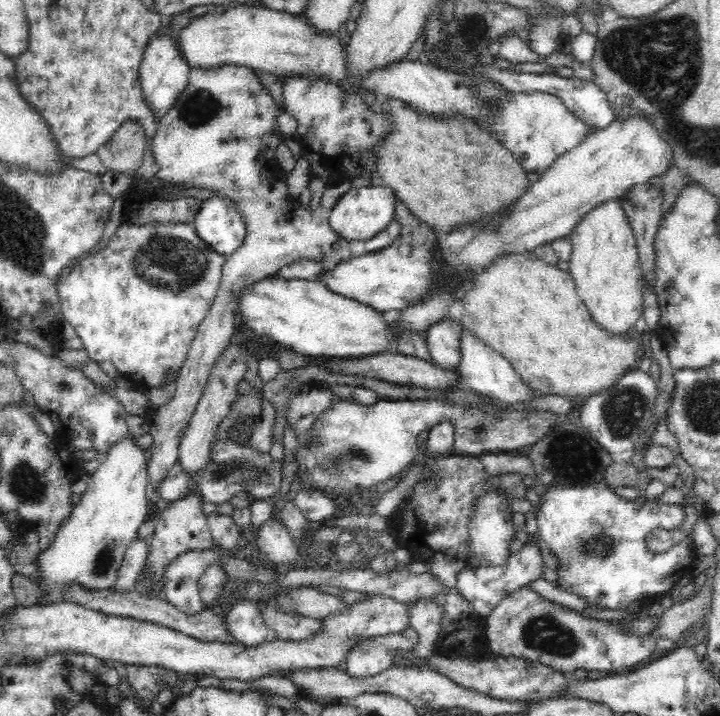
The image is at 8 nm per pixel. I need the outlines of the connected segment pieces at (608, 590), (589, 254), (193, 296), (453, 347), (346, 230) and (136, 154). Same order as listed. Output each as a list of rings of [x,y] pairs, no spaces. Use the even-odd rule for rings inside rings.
[[[604,479],[586,486],[550,483],[540,495],[535,519],[536,535],[543,540],[543,546],[559,558],[559,578],[554,583],[589,604],[599,604],[604,609],[625,610],[635,600],[650,602],[656,596],[677,593],[676,582],[696,572],[703,563],[694,545],[687,540],[678,542],[666,552],[654,553],[646,548],[646,536],[652,530],[676,530],[681,527],[684,520],[682,505],[658,502],[639,505],[616,495]],[[592,537],[608,537],[612,541],[610,552],[604,556],[585,552],[583,546]]]
[[[608,200],[590,209],[569,235],[573,246],[569,273],[574,279],[580,301],[600,327],[618,335],[628,330],[643,316],[642,290],[644,278],[633,229],[620,200]]]
[[[156,223],[146,224],[146,226],[134,226],[122,224],[117,232],[110,238],[108,244],[94,255],[86,256],[80,260],[66,275],[60,276],[57,280],[57,290],[60,300],[60,316],[62,320],[70,322],[76,330],[76,334],[82,340],[84,349],[88,352],[89,360],[96,364],[111,360],[117,368],[119,374],[130,380],[137,387],[148,386],[150,388],[160,388],[174,380],[186,360],[186,354],[194,340],[199,324],[206,318],[207,312],[212,307],[219,290],[221,272],[225,262],[225,256],[210,249],[195,232],[193,223]]]
[[[445,316],[425,330],[425,341],[432,360],[444,369],[458,370],[463,325]]]
[[[380,184],[352,187],[330,210],[330,227],[346,241],[366,241],[383,232],[394,219],[394,207],[397,202],[394,190]]]
[[[126,121],[113,132],[110,140],[98,147],[97,155],[108,171],[132,177],[143,164],[146,139],[141,124]]]

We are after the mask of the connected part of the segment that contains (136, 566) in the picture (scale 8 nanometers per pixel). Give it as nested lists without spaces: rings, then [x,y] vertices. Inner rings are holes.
[[[145,539],[133,540],[132,544],[126,549],[116,580],[109,590],[124,591],[129,587],[136,586],[138,576],[142,572],[148,555],[148,544]]]

